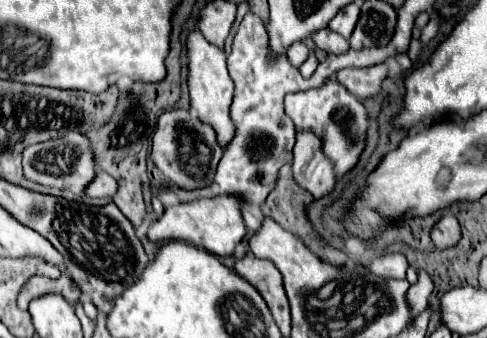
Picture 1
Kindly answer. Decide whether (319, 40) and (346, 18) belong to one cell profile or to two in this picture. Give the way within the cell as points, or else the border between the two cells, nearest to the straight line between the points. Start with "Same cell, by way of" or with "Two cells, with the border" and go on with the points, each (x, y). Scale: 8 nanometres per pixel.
Two cells, with the border (328, 27), (330, 30), (333, 30), (334, 32), (337, 32), (338, 34), (344, 36), (344, 38), (349, 39)

